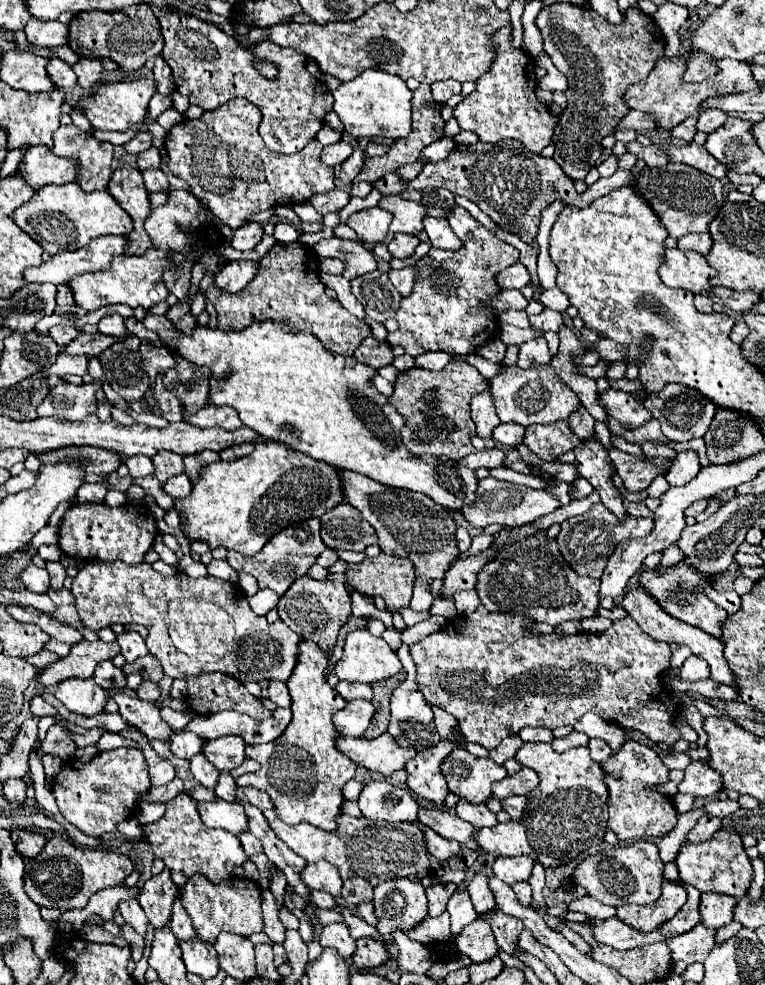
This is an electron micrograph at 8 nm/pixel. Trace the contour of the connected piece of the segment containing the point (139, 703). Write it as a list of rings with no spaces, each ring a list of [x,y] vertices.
[[[116,694],[114,700],[120,706],[120,714],[128,724],[142,730],[150,740],[170,742],[172,728],[160,718],[160,712],[154,704],[126,694]]]

